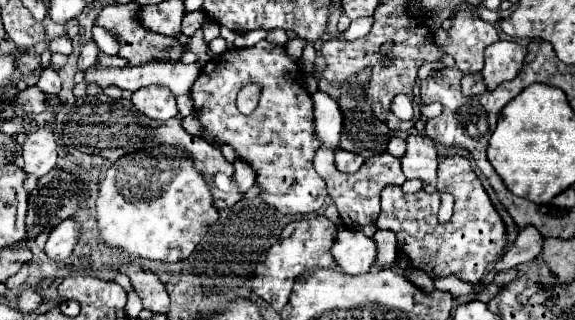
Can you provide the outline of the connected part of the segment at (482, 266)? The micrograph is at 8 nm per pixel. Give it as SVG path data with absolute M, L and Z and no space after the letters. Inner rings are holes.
M448 156L438 166L438 190L454 196L454 216L446 224L438 224L438 192L428 194L424 190L416 194L402 192L400 186L386 186L382 190L382 210L376 220L376 228L392 230L398 240L398 254L406 258L414 268L424 270L430 278L456 274L468 282L480 282L490 262L498 262L508 244L506 224L494 208L482 180L472 170L472 164L464 156Z

